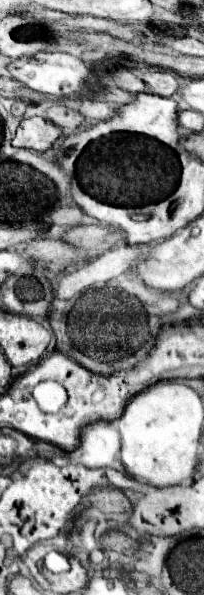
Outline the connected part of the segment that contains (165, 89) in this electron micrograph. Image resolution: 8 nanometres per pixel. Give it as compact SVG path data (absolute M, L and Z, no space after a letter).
M149 67L143 75L143 81L149 87L149 93L155 93L161 97L171 97L179 89L177 75L173 71L159 69L159 67Z

